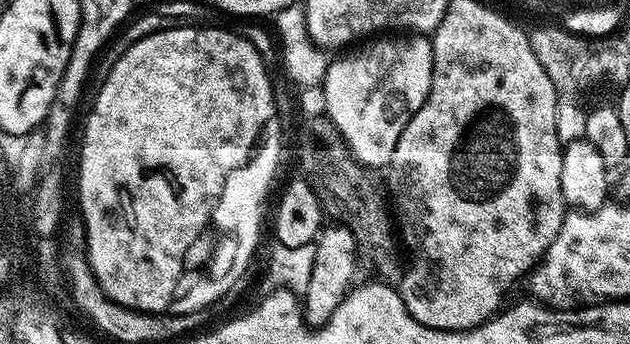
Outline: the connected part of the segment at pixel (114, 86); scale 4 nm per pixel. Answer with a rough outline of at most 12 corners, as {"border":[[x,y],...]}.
{"border":[[225,28],[114,59],[77,196],[99,286],[161,308],[275,108]]}

